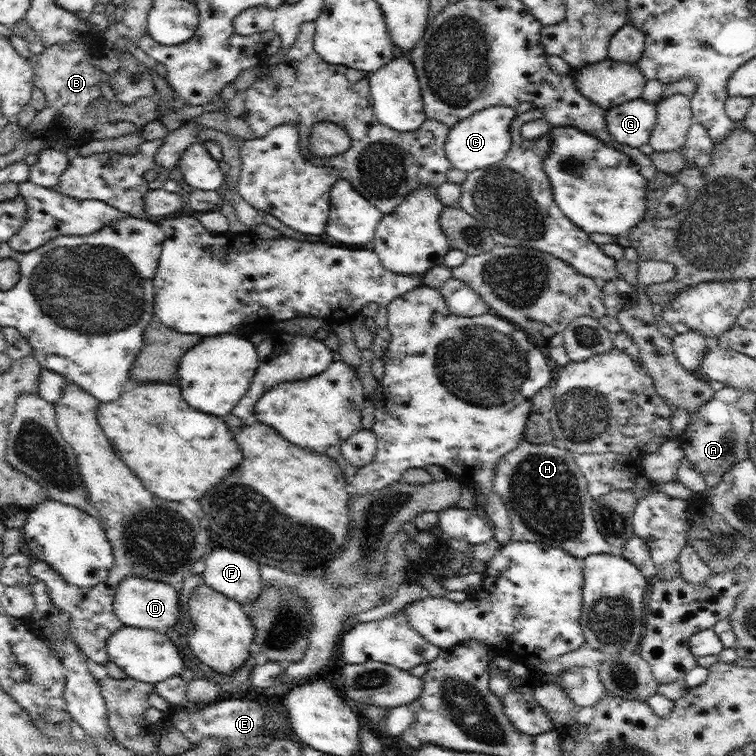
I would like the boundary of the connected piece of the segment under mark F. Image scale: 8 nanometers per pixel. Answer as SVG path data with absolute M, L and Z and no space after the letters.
M219 546L209 549L203 561L206 568L201 577L207 586L241 605L258 599L264 581L254 559Z

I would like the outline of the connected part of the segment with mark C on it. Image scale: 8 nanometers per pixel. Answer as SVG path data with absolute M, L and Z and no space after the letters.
M499 105L480 110L450 127L444 151L451 166L469 173L504 159L512 145L510 125L516 116L514 108Z

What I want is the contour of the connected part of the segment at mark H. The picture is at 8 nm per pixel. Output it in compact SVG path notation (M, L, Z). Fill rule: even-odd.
M522 438L516 449L504 454L496 463L494 490L504 500L510 515L510 541L560 547L579 561L590 554L612 554L611 545L598 532L587 478L576 465L573 453L551 442L532 443Z

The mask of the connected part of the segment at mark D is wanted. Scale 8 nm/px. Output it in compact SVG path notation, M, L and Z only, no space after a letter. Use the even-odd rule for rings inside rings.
M134 574L121 580L115 595L113 612L124 626L166 632L166 628L176 625L181 616L178 602L177 587Z

